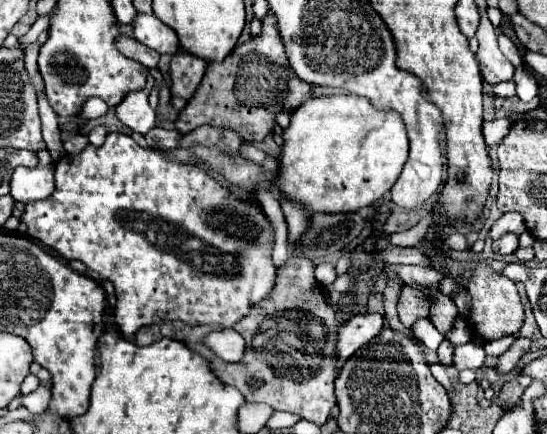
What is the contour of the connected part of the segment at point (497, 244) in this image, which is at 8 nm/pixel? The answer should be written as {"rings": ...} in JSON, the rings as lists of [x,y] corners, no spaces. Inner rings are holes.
{"rings":[[[507,233],[501,239],[493,241],[493,251],[499,255],[509,255],[515,249],[517,249],[517,235],[513,235],[513,233]]]}

